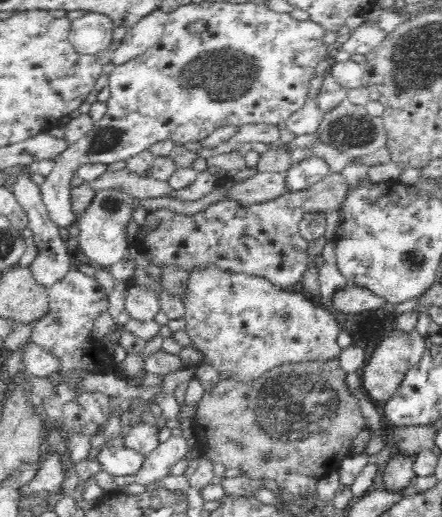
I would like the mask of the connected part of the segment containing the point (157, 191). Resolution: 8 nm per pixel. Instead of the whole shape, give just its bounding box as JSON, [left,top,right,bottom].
[89,168,177,200]

